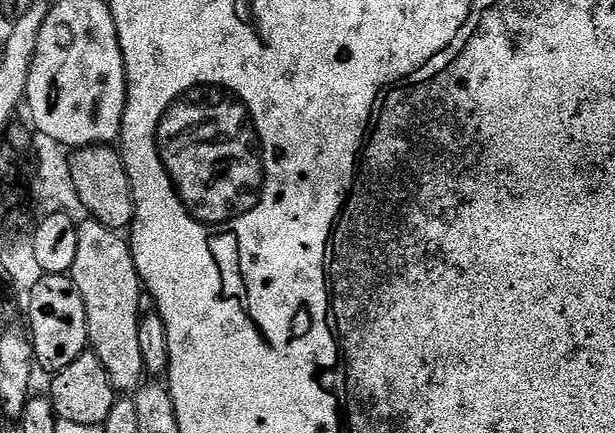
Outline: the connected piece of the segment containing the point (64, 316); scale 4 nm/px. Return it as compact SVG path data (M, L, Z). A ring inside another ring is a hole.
M43 274L30 291L30 327L28 334L34 346L34 362L49 373L63 371L87 350L89 337L84 300L69 274Z

